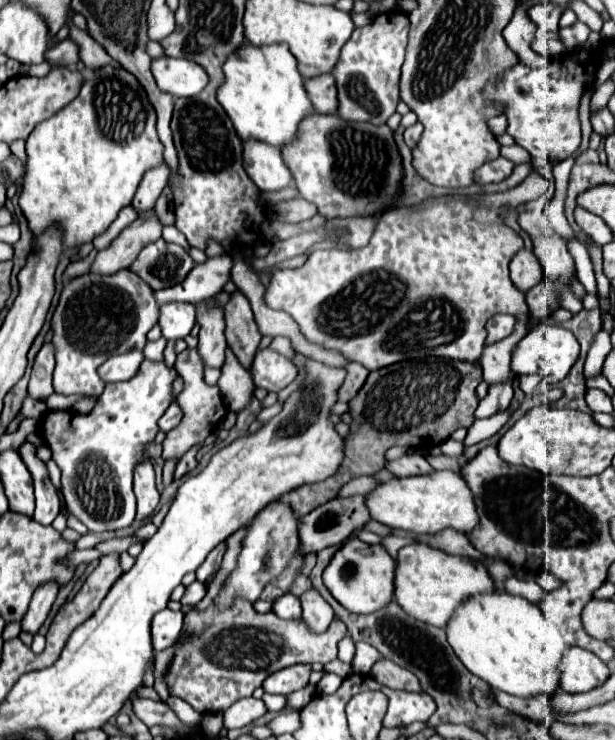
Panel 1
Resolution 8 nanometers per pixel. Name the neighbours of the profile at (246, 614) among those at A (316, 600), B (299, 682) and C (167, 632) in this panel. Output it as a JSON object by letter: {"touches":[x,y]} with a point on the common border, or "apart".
{"A":{"touches":[312,631]},"B":{"touches":[282,669]},"C":{"touches":[183,624]}}

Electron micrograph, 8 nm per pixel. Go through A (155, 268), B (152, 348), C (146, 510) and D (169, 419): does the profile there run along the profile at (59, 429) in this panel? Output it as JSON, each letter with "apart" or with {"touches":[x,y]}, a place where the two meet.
{"A":"apart","B":{"touches":[153,360]},"C":{"touches":[132,486]},"D":{"touches":[162,415]}}

